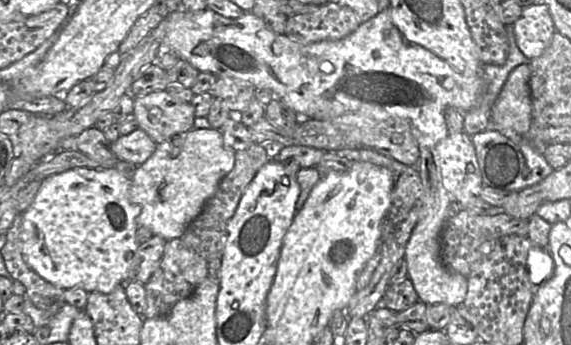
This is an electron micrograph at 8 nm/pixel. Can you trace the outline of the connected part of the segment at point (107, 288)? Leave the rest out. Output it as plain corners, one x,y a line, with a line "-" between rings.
74,168
45,178
35,195
32,204
23,212
23,223
20,234
22,255
27,265
41,278
63,290
82,288
87,292
111,293
119,284
125,284
130,274
136,251
139,244
136,241
138,228
138,209
129,199
131,180
116,170
95,170
90,168

